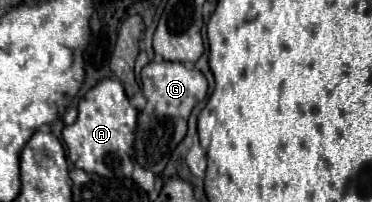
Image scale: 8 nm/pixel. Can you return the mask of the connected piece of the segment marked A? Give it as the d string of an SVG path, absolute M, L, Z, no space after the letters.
M104 78L90 88L78 102L78 118L72 126L64 126L62 138L68 148L70 162L86 172L96 172L106 178L132 174L132 148L138 110L128 102L124 86L116 78Z

